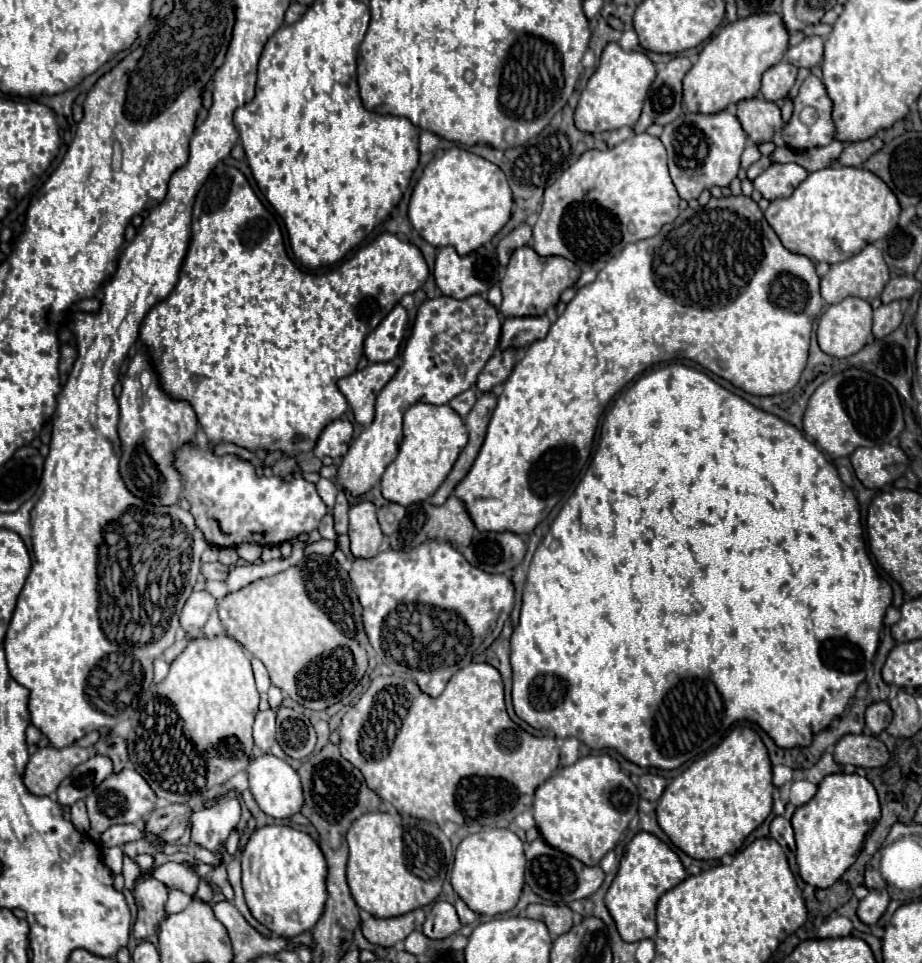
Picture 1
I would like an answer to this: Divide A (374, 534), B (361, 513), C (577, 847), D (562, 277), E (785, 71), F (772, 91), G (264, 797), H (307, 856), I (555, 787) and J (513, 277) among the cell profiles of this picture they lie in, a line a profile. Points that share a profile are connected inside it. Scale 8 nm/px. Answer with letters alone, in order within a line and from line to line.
A B
C I
D J
E F
G
H

